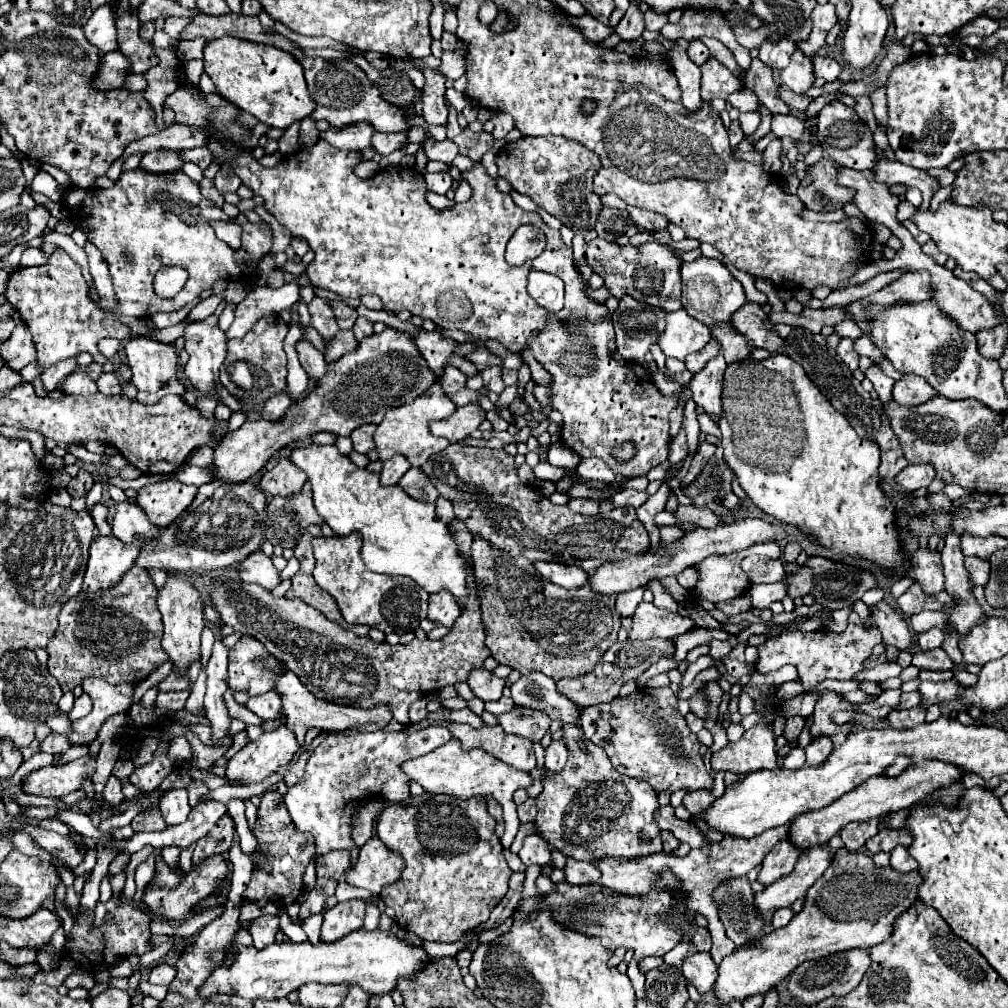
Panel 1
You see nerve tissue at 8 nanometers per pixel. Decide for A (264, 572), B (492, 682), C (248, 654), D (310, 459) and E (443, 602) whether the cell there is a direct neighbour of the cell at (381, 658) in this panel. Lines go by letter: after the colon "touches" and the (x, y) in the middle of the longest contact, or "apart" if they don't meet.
A: touches (255, 583)
B: touches (471, 670)
C: touches (264, 646)
D: touches (468, 602)
E: touches (457, 618)

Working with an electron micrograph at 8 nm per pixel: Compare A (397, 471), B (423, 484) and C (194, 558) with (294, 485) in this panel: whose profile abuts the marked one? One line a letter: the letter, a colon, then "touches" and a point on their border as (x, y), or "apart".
A: apart
B: apart
C: touches (263, 491)

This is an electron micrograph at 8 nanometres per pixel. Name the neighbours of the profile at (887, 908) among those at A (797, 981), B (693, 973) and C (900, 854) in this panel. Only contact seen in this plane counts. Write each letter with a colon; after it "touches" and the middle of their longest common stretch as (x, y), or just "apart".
A: touches (826, 955)
B: touches (716, 977)
C: touches (901, 872)

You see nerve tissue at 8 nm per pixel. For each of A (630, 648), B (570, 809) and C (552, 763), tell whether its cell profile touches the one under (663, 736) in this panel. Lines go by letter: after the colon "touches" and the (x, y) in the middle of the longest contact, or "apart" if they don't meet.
A: touches (601, 703)
B: touches (613, 764)
C: apart

